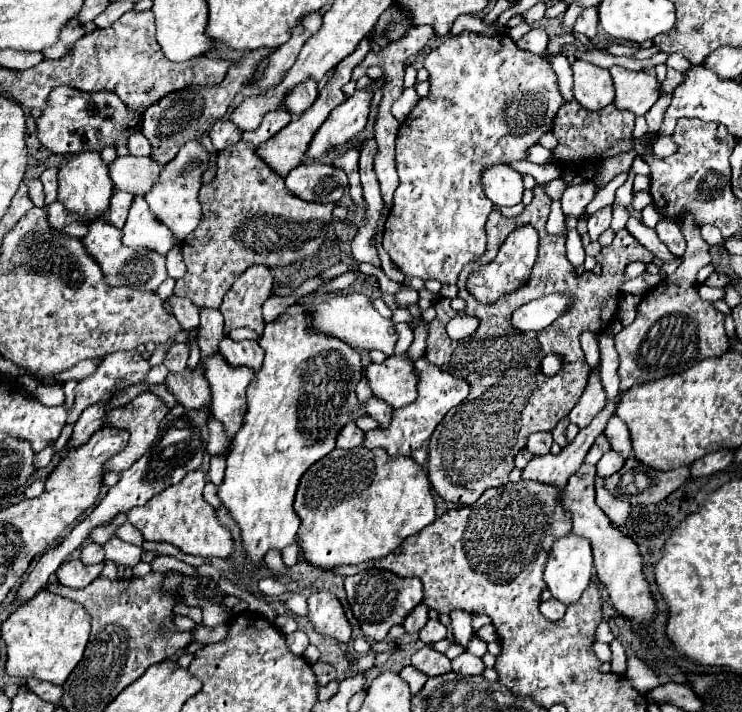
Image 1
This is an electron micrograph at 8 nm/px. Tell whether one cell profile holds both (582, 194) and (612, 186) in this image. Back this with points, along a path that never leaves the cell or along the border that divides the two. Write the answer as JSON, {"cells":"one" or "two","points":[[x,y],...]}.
{"cells":"two","points":[[583,215],[587,206],[594,199],[598,189]]}

